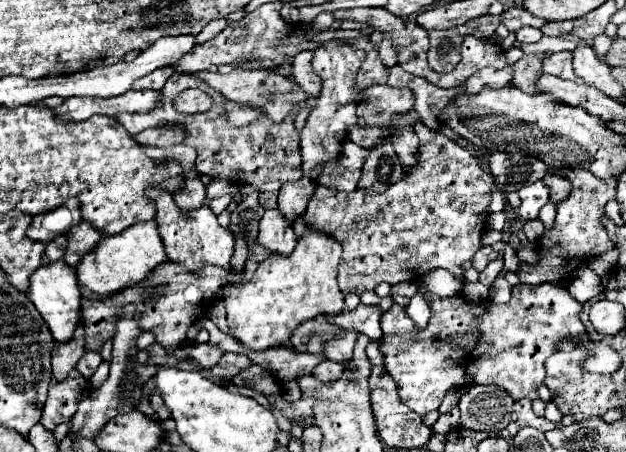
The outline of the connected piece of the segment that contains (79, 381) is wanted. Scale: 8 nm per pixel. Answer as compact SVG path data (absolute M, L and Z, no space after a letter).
M73 369L65 381L51 379L41 425L53 431L57 425L71 419L71 415L77 411L79 399L85 397L85 393L89 393L89 381L77 369Z

